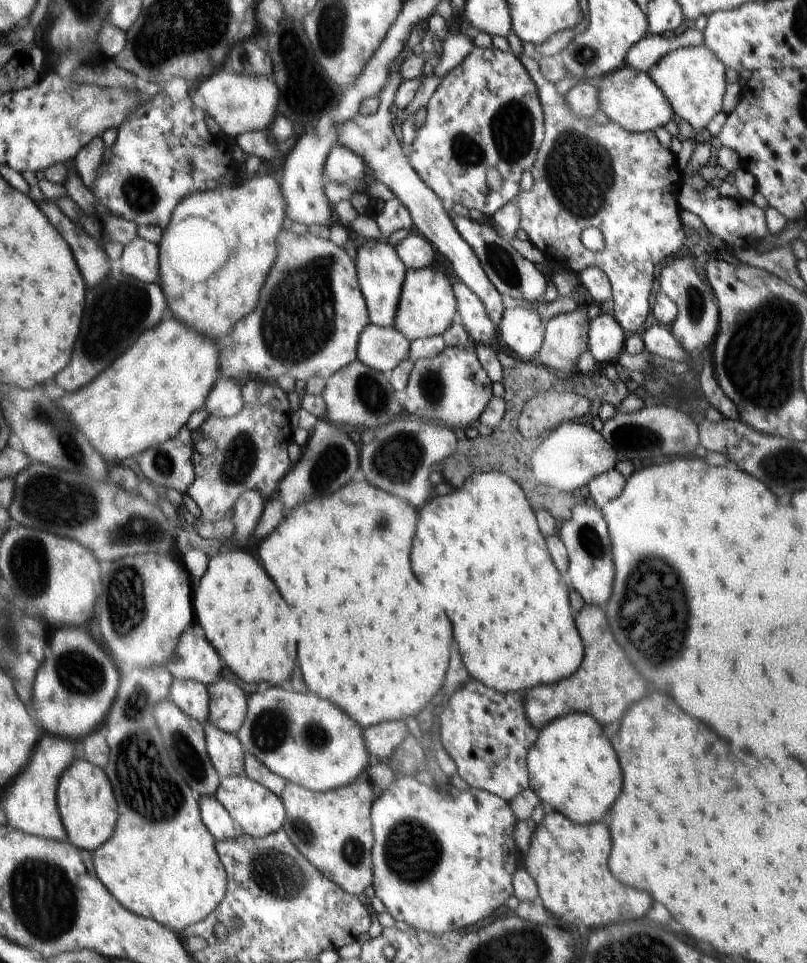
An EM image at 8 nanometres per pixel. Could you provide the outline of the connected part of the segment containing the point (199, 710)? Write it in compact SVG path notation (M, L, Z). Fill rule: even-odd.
M173 678L169 698L186 716L197 720L201 725L207 721L210 695L205 684Z

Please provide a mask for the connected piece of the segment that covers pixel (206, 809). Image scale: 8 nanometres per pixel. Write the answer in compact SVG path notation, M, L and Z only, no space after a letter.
M215 795L201 797L199 811L202 822L216 841L230 840L239 834L238 826L230 813L216 800Z

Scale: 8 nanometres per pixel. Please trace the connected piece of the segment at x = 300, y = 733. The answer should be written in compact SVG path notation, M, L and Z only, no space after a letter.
M264 685L248 696L247 711L235 734L246 753L253 754L270 772L316 792L328 792L351 783L373 760L363 741L363 729L341 708L316 694L286 692L282 687Z

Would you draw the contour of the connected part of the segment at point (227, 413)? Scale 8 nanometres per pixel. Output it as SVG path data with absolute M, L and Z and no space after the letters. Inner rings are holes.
M218 375L207 394L205 407L217 417L231 417L244 406L241 389L233 379Z

